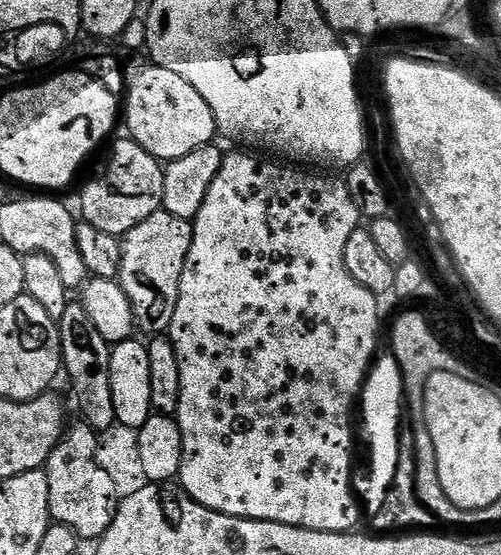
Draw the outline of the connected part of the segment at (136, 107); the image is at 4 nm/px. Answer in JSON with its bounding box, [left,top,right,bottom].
[124,64,218,163]

